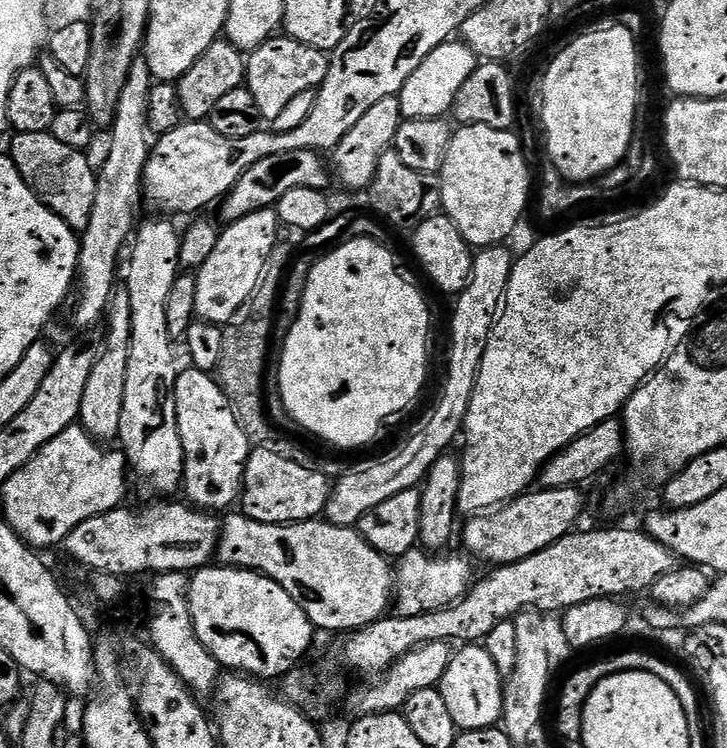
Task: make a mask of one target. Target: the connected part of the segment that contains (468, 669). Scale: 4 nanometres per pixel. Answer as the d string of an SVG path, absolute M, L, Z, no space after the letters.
M464 646L455 653L439 682L442 698L446 698L446 707L454 718L457 729L469 732L479 728L495 728L501 723L504 714L505 681L500 675L494 658L483 646Z

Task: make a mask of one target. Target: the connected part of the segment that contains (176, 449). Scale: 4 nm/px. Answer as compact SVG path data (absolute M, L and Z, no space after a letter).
M152 218L156 220L148 220L144 224L144 228L137 227L134 232L134 243L132 248L132 261L128 264L128 281L126 287L130 294L130 318L132 319L132 333L130 334L130 362L126 365L126 398L122 398L122 426L118 437L119 447L122 449L130 469L131 475L140 483L140 488L144 492L149 492L152 498L172 498L175 492L183 485L184 482L184 451L182 450L182 438L178 434L178 414L176 413L176 399L174 398L174 386L178 375L178 367L176 368L176 356L172 353L174 341L170 330L166 326L166 302L170 298L170 290L174 286L178 273L181 271L179 260L179 250L181 242L181 233L168 218Z

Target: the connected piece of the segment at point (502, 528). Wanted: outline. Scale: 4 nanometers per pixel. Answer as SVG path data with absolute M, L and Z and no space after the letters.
M579 487L529 490L519 500L513 500L499 510L471 517L465 523L468 525L462 528L467 551L477 561L485 560L488 566L499 566L513 564L522 558L530 558L530 554L538 554L538 550L546 550L546 546L558 542L579 525L576 523L584 512L584 496L580 492L583 491Z

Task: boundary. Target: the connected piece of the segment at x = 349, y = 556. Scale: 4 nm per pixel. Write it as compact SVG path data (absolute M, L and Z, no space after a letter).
M240 510L228 515L223 517L220 526L220 544L216 548L219 563L226 568L261 572L278 582L278 586L282 586L282 590L286 590L286 594L306 610L313 629L347 634L384 619L394 600L394 568L389 557L374 550L374 546L363 540L355 527L343 528L328 523L324 518L302 520L298 524L267 524L254 522L254 518L245 516Z

